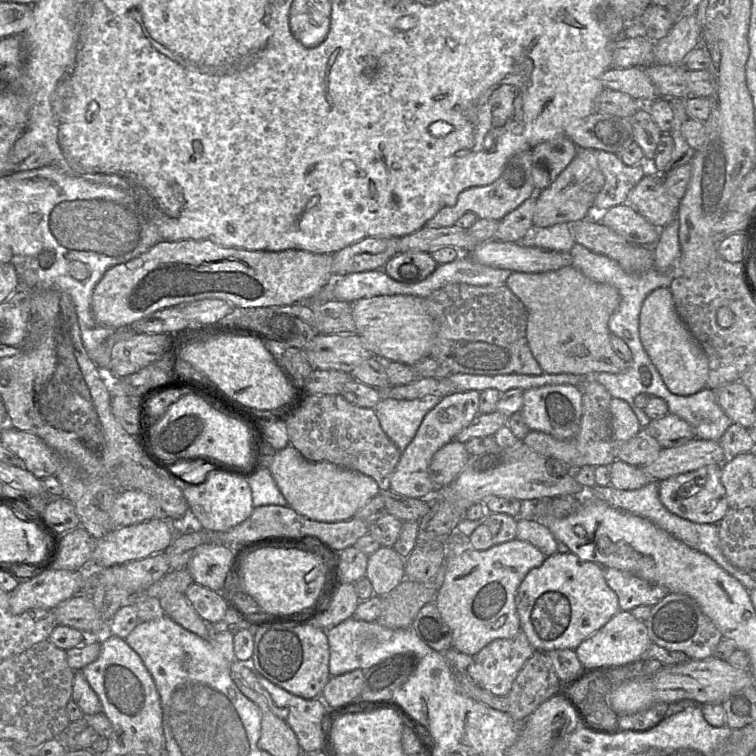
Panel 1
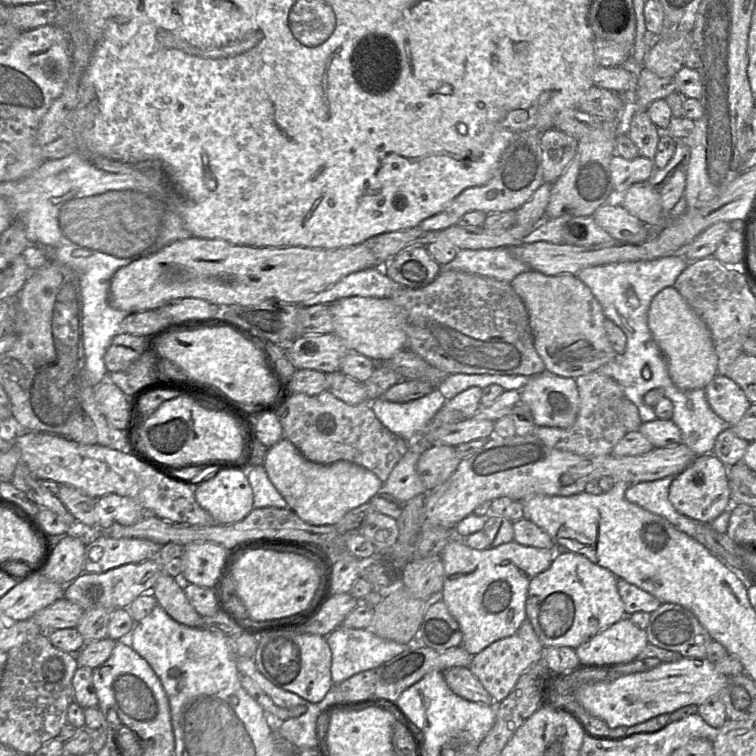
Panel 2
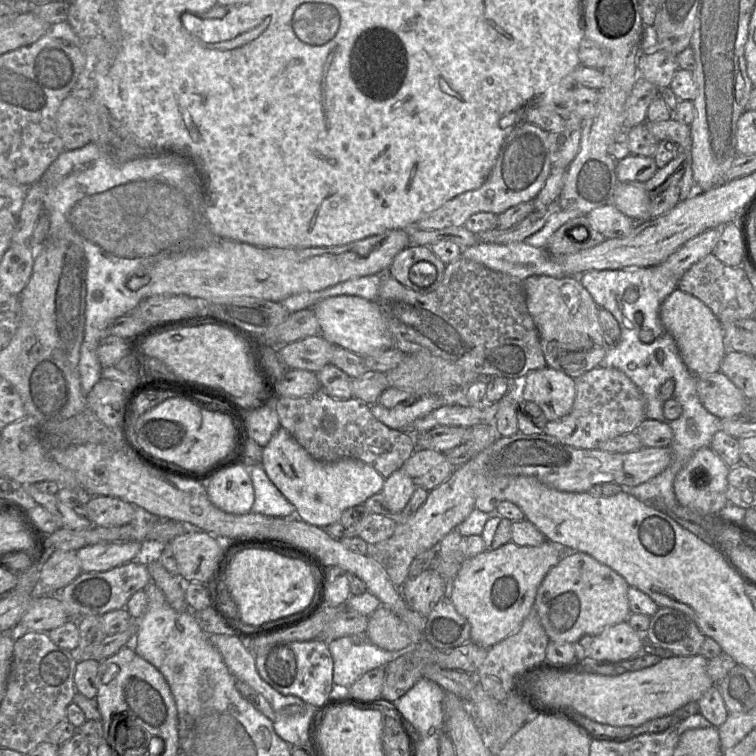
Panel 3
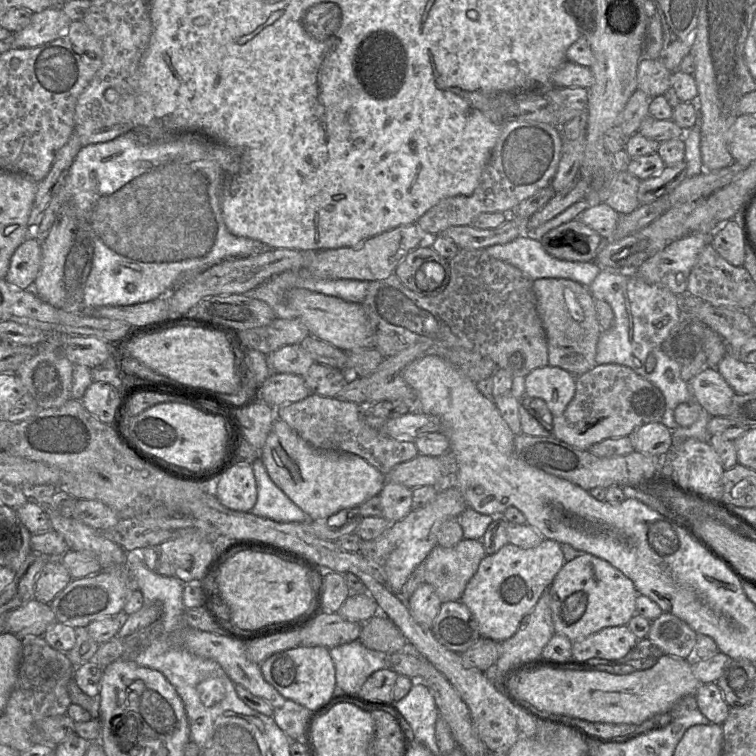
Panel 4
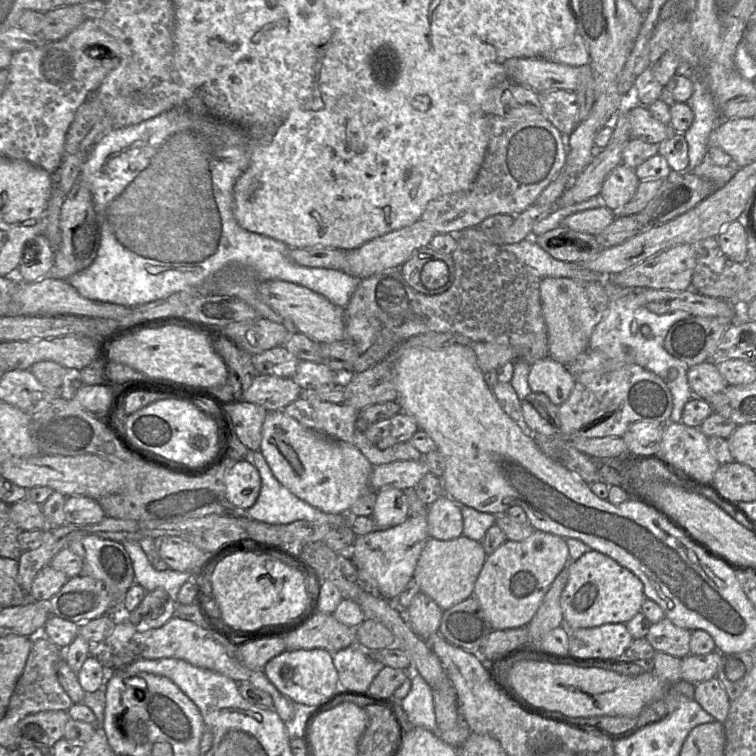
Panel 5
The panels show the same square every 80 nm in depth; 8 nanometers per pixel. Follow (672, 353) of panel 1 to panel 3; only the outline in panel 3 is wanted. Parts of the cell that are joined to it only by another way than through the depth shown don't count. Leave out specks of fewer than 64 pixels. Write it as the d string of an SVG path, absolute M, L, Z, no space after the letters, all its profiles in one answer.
M676 288L662 302L659 318L675 340L684 364L697 379L720 371L722 360L728 351L722 324L701 300Z

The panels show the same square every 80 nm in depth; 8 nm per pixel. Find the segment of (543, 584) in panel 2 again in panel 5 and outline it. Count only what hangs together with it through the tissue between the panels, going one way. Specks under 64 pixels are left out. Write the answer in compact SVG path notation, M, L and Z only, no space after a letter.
M589 550L569 567L567 583L561 593L563 624L569 629L597 627L606 623L627 623L641 610L645 595L642 581L611 557Z

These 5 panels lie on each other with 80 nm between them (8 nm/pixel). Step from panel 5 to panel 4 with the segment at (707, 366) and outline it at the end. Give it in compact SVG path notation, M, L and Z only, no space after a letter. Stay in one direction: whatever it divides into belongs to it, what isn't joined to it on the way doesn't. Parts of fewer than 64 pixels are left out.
M705 367L690 381L692 399L711 417L727 416L735 391L717 368Z

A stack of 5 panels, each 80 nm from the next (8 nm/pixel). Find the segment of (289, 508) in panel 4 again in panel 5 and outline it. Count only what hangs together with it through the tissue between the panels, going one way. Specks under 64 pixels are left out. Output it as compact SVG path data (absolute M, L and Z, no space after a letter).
M260 450L251 452L251 463L259 471L261 478L261 488L256 503L247 509L245 513L243 513L249 518L269 524L290 524L299 520L307 520L327 523L332 528L348 526L345 514L331 514L323 512L320 509L313 507L309 503L298 498L289 489L283 486L273 475Z

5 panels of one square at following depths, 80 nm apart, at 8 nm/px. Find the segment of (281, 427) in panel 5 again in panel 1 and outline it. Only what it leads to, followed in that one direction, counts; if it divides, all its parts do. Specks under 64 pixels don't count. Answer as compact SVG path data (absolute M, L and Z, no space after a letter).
M291 444L276 452L269 470L288 505L304 517L319 522L349 520L380 492L372 477L330 462L308 461Z

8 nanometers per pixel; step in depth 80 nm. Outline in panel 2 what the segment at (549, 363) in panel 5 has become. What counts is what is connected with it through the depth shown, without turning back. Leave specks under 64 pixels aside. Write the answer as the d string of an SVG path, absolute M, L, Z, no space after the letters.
M544 372L530 379L520 390L521 403L527 405L533 415L536 427L571 427L579 411L579 394L576 379Z

